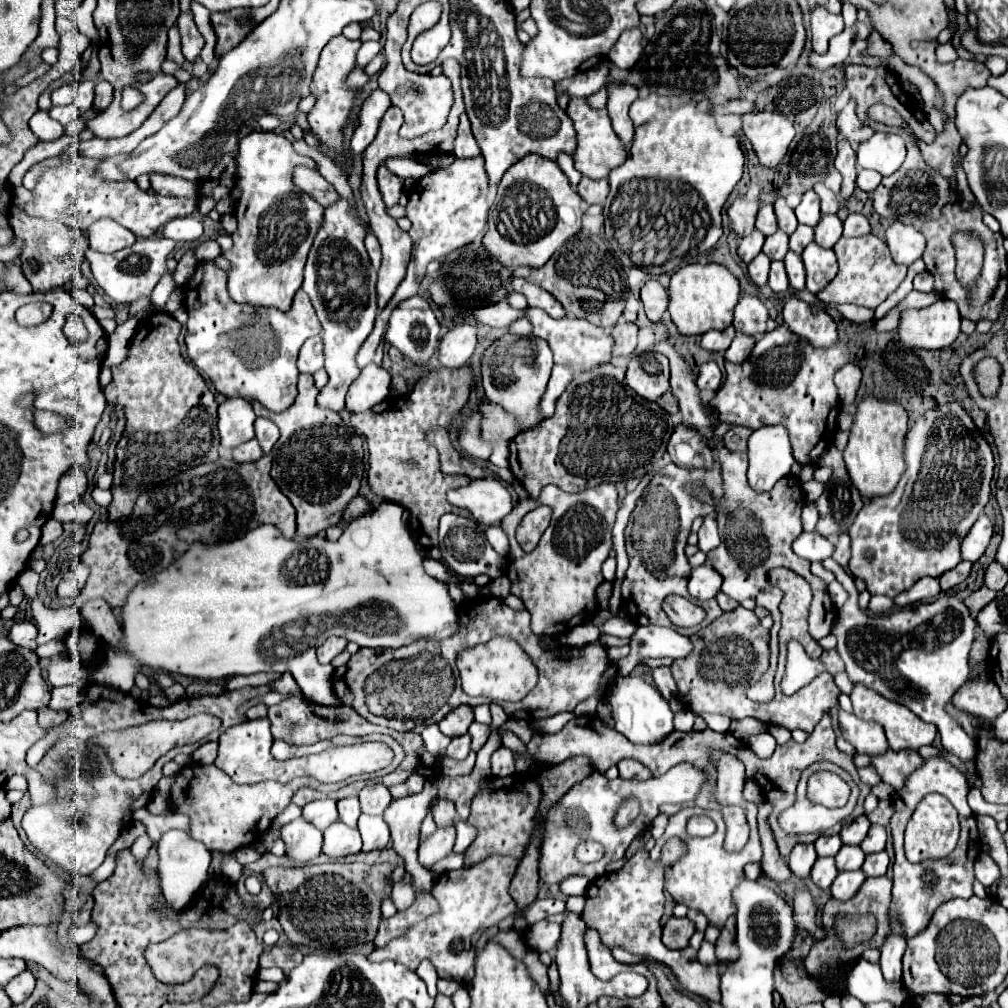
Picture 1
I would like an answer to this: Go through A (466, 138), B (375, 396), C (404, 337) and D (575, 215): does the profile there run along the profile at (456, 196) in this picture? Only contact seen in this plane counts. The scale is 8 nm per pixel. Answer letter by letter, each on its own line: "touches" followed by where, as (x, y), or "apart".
A: touches (468, 157)
B: touches (370, 363)
C: touches (393, 309)
D: touches (487, 218)

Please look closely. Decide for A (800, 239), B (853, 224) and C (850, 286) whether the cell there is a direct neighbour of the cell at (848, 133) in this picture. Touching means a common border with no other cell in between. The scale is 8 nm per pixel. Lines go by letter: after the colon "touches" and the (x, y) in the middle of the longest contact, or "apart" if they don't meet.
A: apart
B: apart
C: apart

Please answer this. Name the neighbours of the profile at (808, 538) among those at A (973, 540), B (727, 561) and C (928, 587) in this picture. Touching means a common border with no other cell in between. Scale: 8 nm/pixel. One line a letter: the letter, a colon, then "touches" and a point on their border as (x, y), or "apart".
A: apart
B: touches (796, 553)
C: apart

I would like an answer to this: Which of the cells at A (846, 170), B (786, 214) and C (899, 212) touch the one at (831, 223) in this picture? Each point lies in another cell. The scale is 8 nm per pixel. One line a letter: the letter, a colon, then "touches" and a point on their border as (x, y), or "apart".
A: apart
B: apart
C: apart

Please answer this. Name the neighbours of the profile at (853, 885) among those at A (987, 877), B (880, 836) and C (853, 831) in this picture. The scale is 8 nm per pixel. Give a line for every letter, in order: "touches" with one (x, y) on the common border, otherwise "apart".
A: apart
B: apart
C: apart

